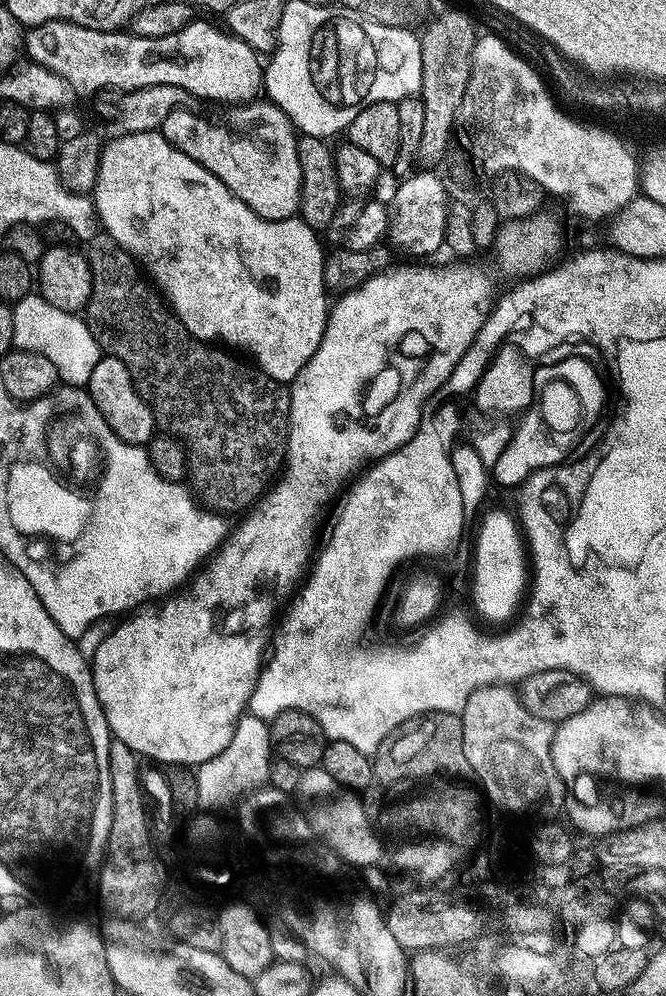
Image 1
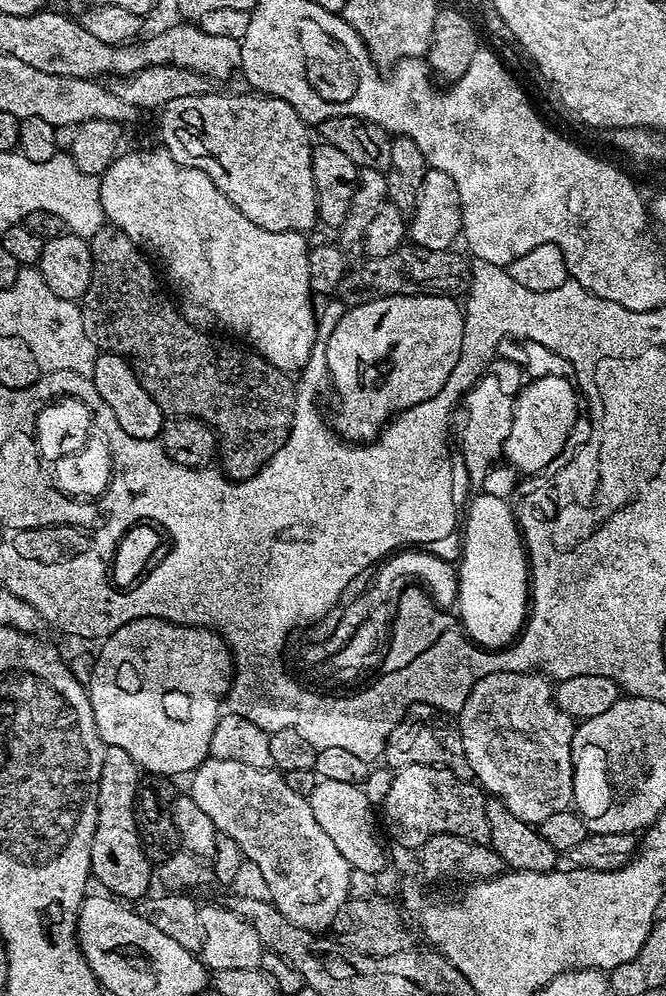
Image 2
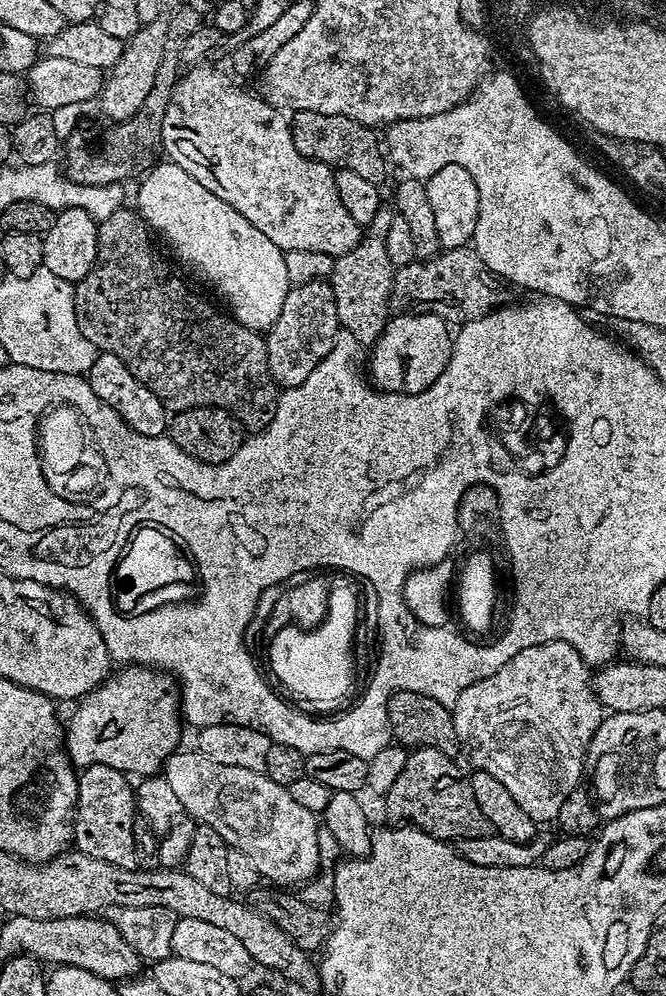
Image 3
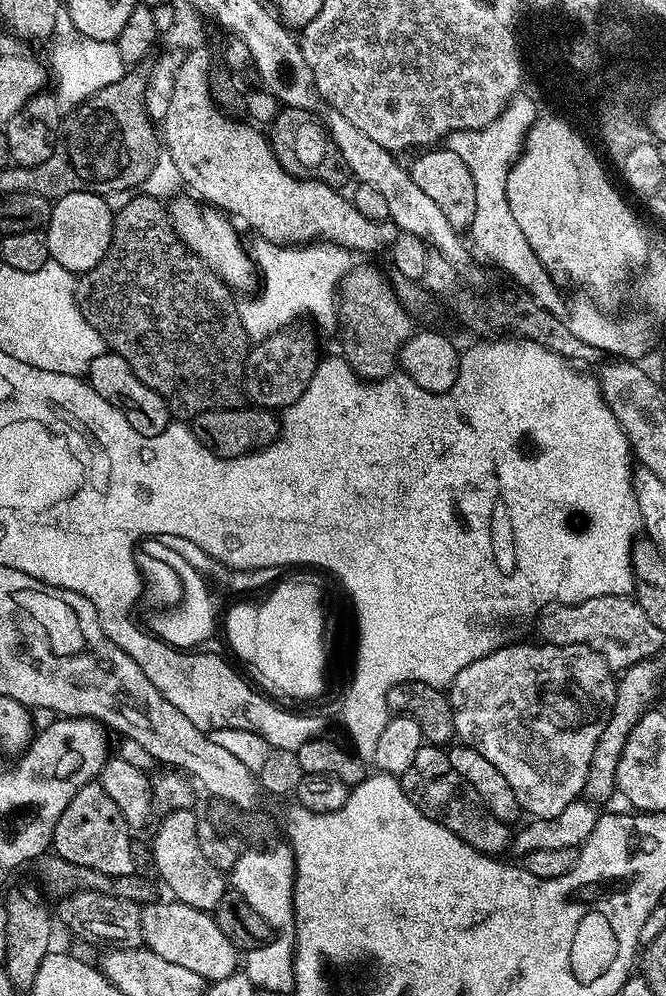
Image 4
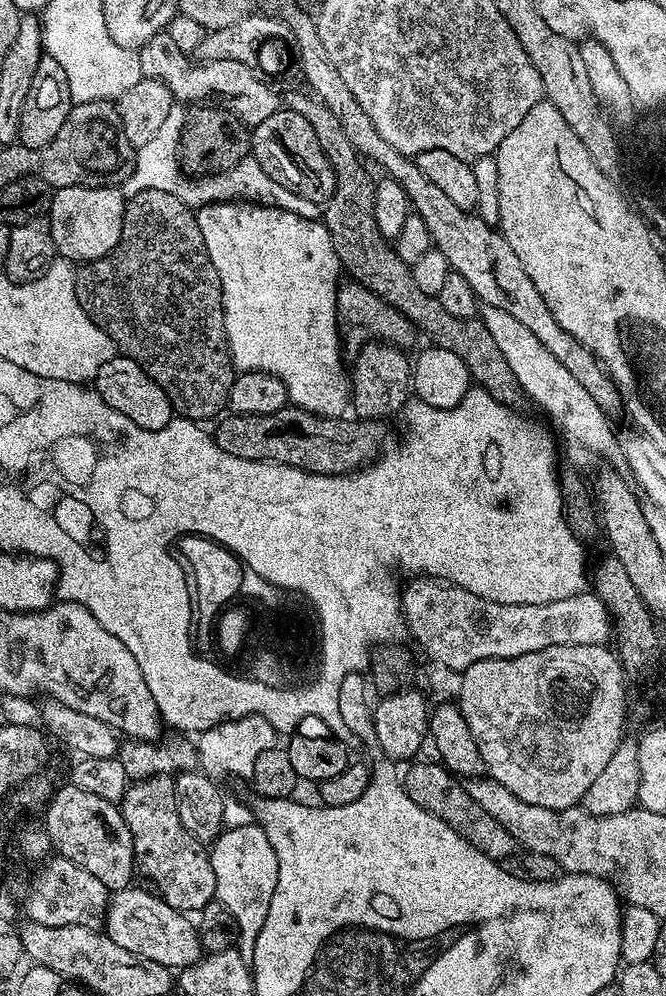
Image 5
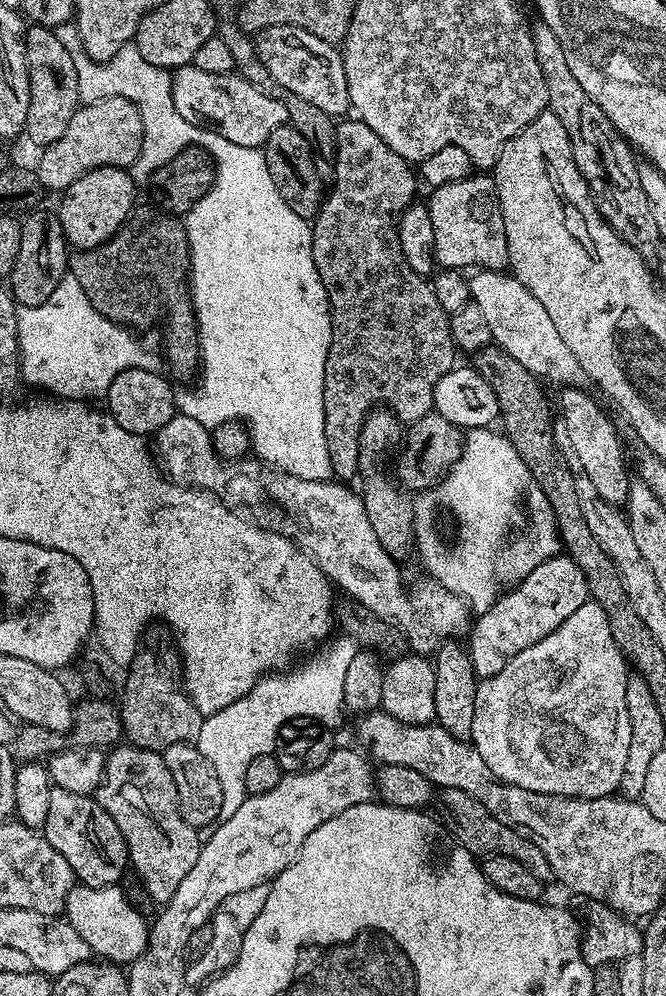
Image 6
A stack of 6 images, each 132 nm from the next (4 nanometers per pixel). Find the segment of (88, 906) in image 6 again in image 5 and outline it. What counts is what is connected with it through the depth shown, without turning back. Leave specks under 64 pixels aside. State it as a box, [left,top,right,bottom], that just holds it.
[106,886,202,970]

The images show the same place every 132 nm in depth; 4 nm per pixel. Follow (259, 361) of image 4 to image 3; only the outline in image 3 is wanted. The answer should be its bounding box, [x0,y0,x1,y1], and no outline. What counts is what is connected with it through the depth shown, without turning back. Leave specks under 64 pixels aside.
[266,278,340,389]

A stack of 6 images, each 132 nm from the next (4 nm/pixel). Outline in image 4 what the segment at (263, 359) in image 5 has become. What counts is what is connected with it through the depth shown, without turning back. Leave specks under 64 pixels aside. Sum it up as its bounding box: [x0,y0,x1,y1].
[238,238,354,341]

